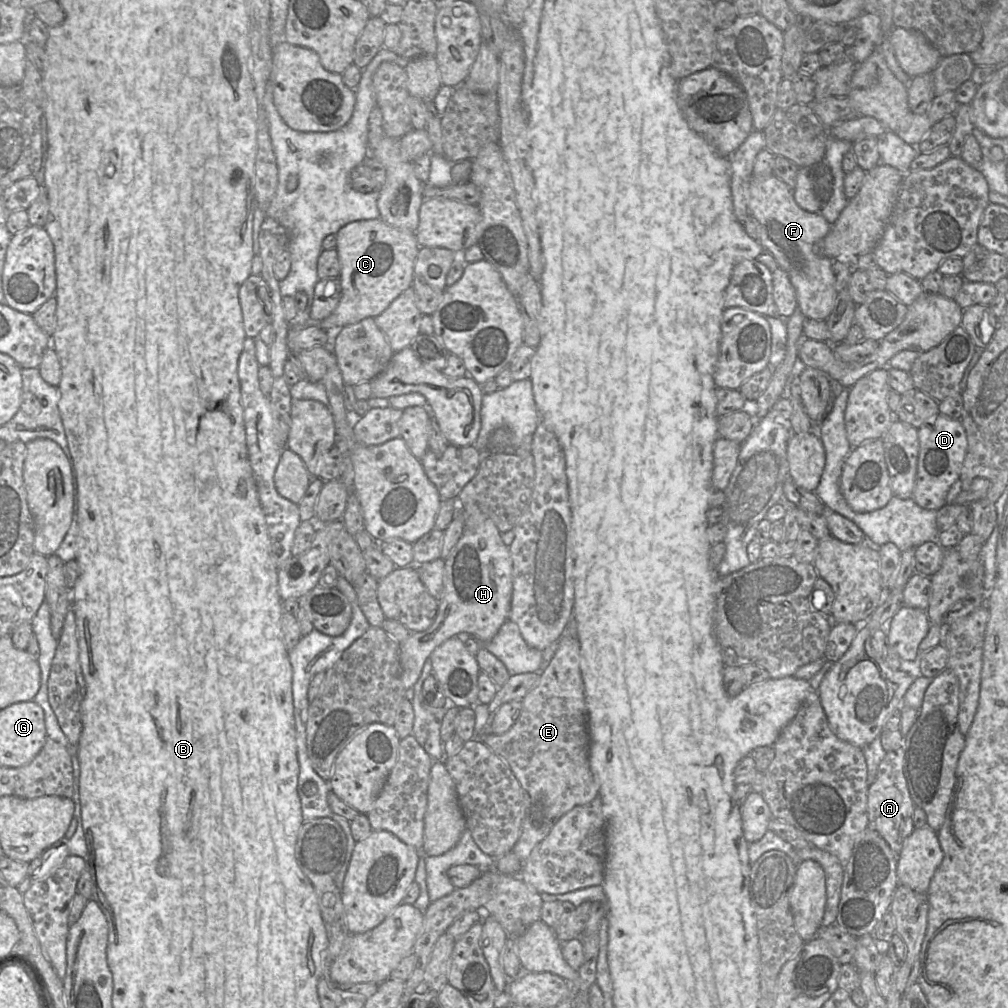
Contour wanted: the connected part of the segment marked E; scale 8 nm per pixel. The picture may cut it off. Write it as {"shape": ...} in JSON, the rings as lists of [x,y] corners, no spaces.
{"shape":[[[563,635],[558,640],[557,650],[548,665],[541,671],[540,680],[537,686],[523,697],[519,718],[506,733],[484,734],[481,738],[479,738],[479,736],[476,736],[475,739],[481,740],[495,754],[500,756],[509,765],[513,774],[523,788],[523,791],[525,793],[525,810],[521,822],[521,833],[511,851],[517,855],[519,860],[525,862],[532,853],[533,849],[548,836],[553,826],[563,815],[572,810],[574,807],[586,805],[592,802],[595,798],[599,797],[599,786],[591,772],[588,759],[590,738],[587,729],[587,710],[585,704],[584,684],[580,669],[580,644],[578,639],[573,637],[573,635]]]}

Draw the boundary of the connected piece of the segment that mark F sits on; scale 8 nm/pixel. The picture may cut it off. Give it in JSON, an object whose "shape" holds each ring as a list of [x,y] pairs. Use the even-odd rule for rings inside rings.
{"shape":[[[773,174],[751,178],[747,207],[749,214],[761,225],[759,244],[789,276],[796,292],[797,309],[806,319],[826,320],[837,296],[832,270],[834,260],[818,253],[818,244],[829,233],[832,225],[820,212],[811,213],[800,208],[794,199],[793,189]]]}

